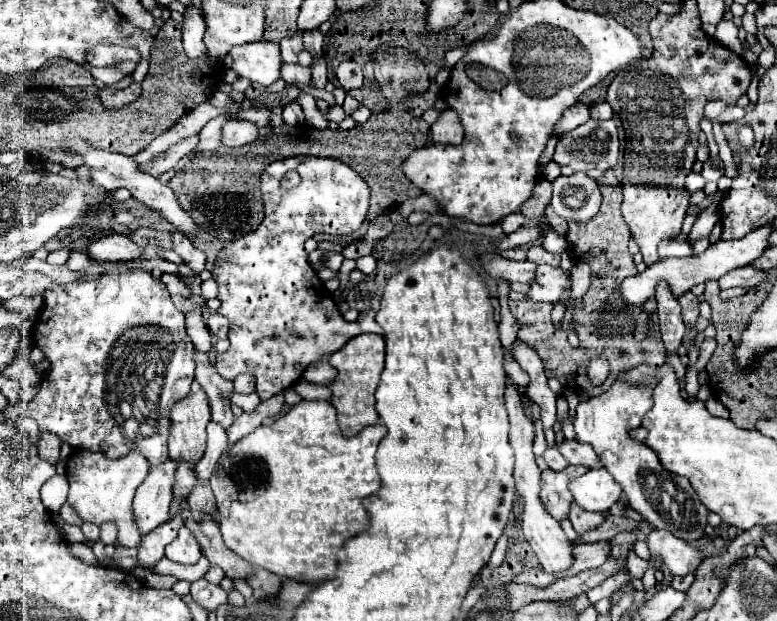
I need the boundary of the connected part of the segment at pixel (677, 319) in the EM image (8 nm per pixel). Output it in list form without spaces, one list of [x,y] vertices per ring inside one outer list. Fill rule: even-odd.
[[[657,284],[657,312],[661,324],[661,338],[667,352],[677,352],[681,338],[685,334],[685,324],[681,320],[681,306],[669,292],[669,284]]]

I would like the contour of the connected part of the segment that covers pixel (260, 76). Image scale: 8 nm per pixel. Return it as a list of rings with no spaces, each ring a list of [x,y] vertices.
[[[259,40],[231,50],[233,70],[257,86],[271,86],[281,78],[281,50],[277,42]]]

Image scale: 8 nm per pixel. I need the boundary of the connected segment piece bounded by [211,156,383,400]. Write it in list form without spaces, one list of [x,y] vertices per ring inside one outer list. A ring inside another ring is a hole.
[[[293,156],[277,160],[273,164],[277,172],[271,172],[269,166],[261,174],[265,220],[259,224],[255,232],[229,242],[217,254],[215,266],[211,270],[211,278],[219,284],[217,294],[217,298],[221,300],[219,314],[223,314],[229,320],[229,342],[231,342],[229,350],[217,356],[215,368],[227,380],[233,380],[241,372],[253,374],[257,380],[257,394],[261,400],[269,400],[271,396],[291,388],[311,362],[317,362],[321,360],[321,356],[341,350],[353,336],[365,332],[383,334],[381,326],[375,322],[375,310],[361,312],[357,324],[349,324],[343,320],[337,304],[333,304],[329,290],[307,262],[307,252],[303,250],[303,242],[315,233],[347,235],[355,232],[363,224],[369,208],[369,186],[355,170],[351,170],[347,164],[335,158]],[[289,170],[301,174],[301,184],[291,190],[281,190],[279,178]]]

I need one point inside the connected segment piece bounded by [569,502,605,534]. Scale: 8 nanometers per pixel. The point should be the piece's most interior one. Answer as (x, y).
(583, 521)

